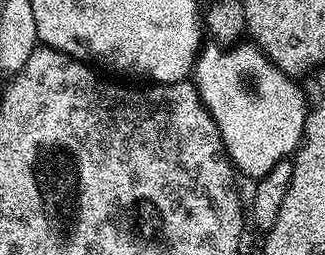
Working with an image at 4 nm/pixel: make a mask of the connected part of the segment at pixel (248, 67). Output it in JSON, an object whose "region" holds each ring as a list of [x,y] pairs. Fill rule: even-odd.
{"region":[[[207,43],[199,50],[193,70],[193,84],[203,100],[203,106],[213,115],[217,131],[221,131],[228,159],[240,174],[250,179],[264,177],[277,163],[288,160],[303,142],[303,132],[309,112],[309,101],[298,80],[282,73],[254,43],[236,43],[230,47]]]}

